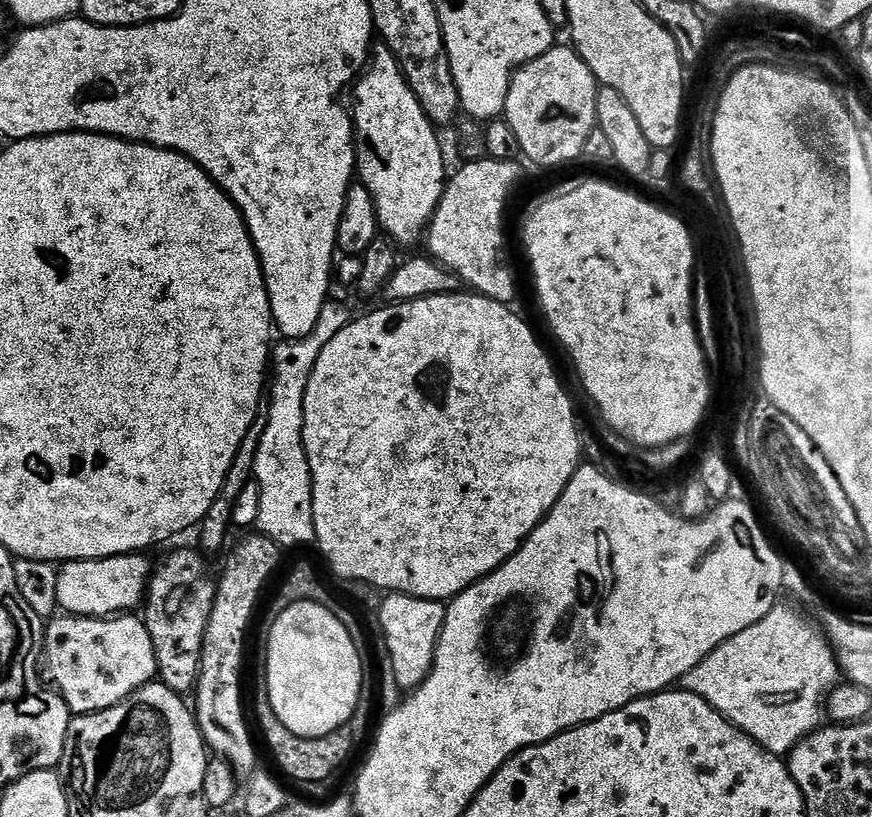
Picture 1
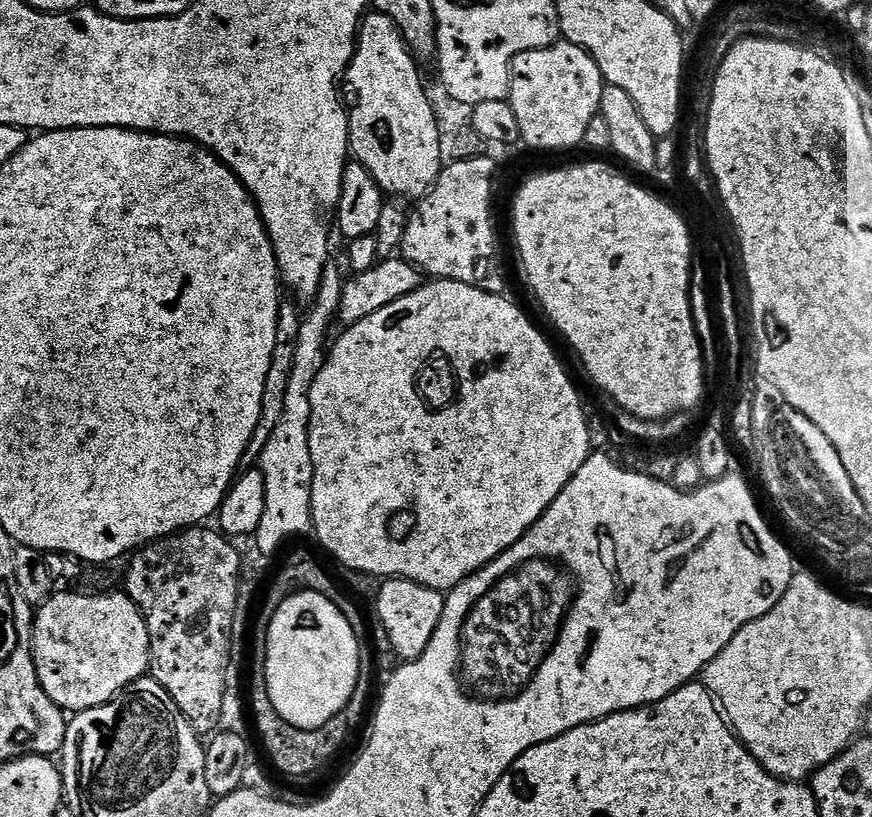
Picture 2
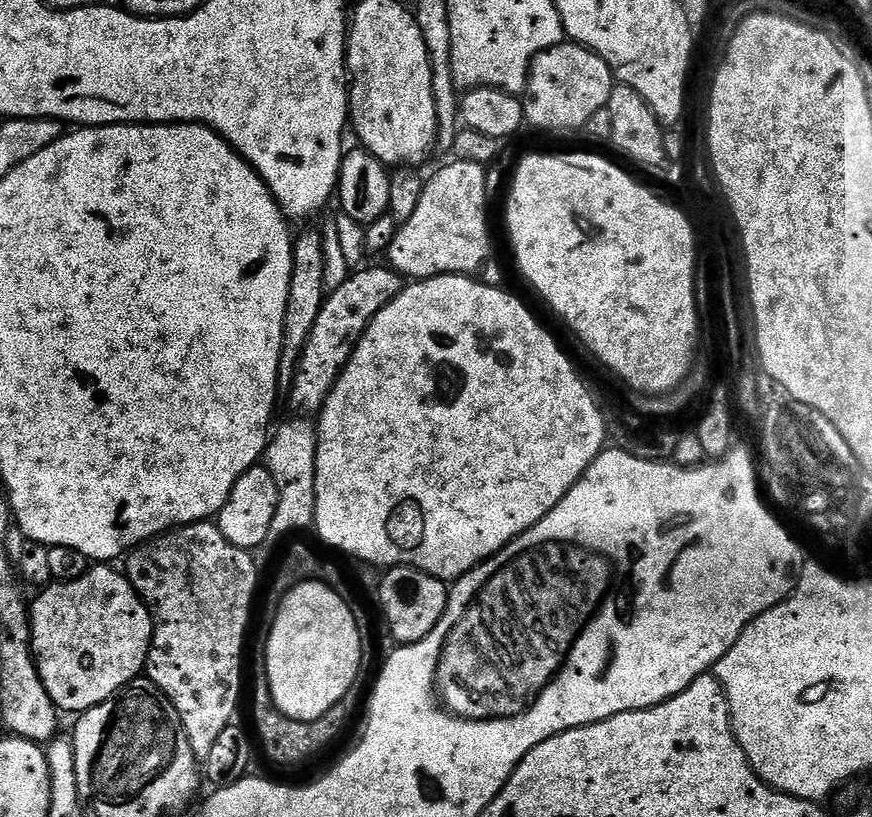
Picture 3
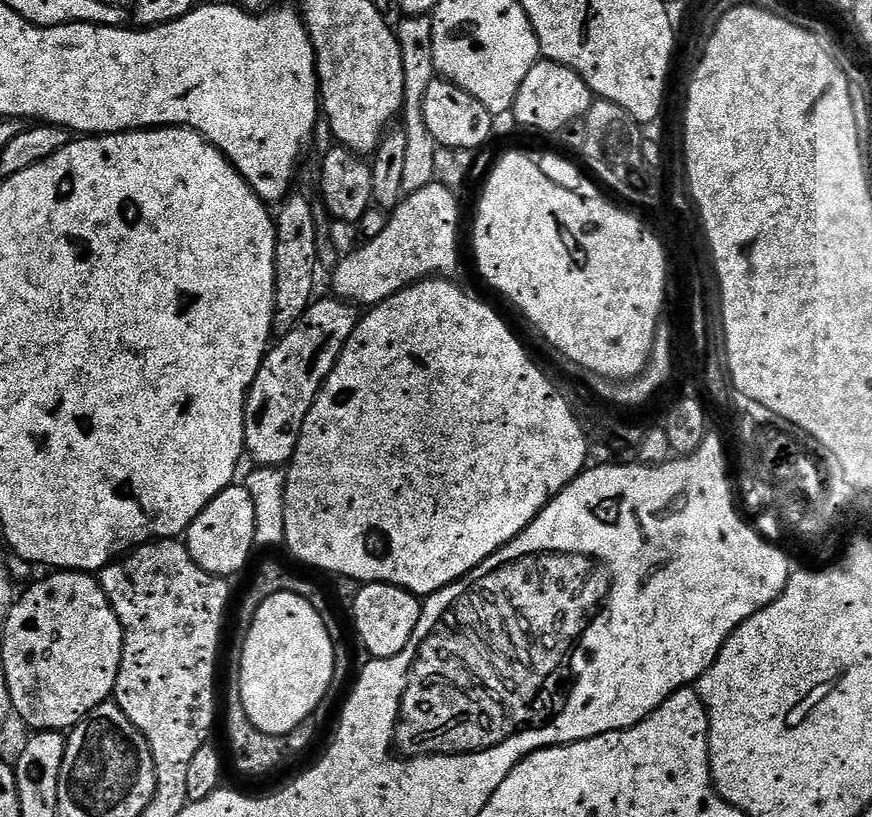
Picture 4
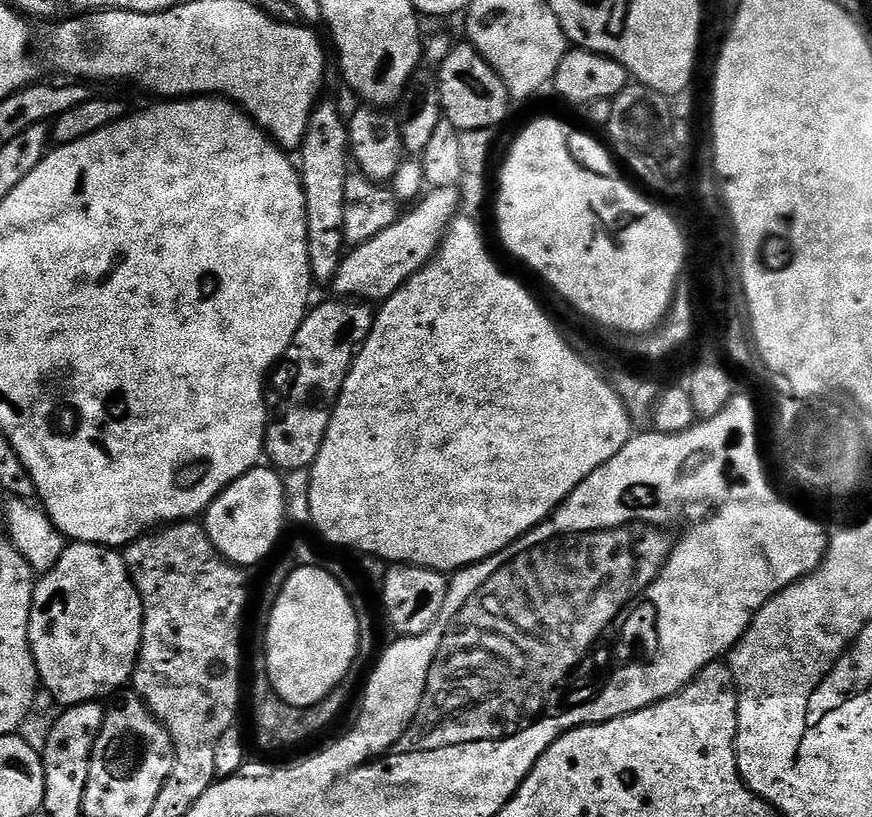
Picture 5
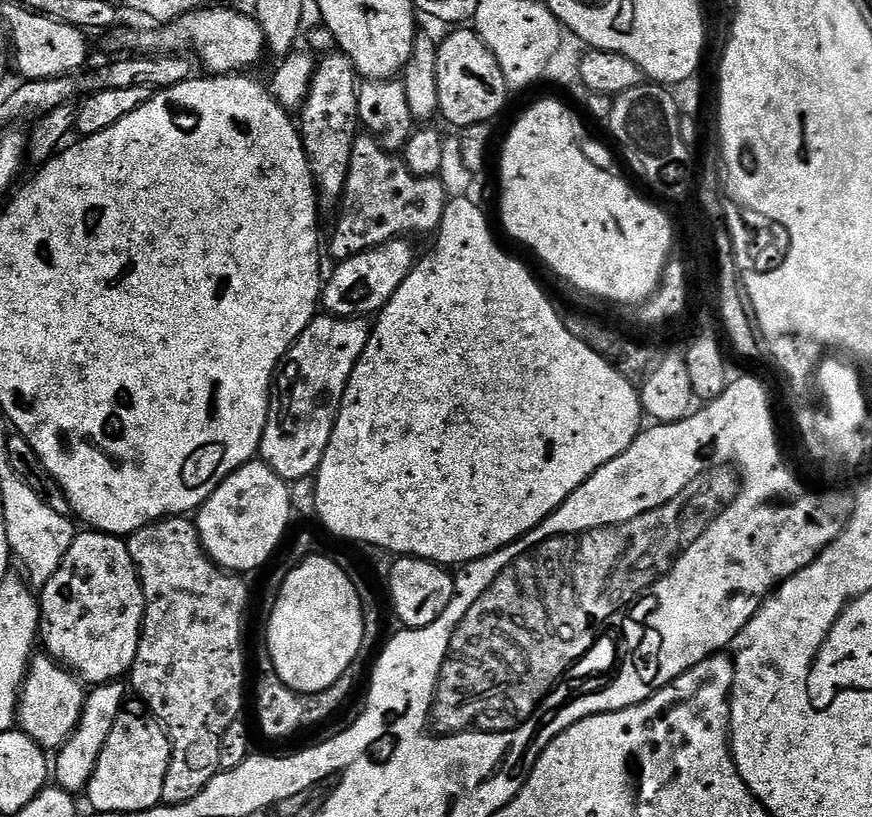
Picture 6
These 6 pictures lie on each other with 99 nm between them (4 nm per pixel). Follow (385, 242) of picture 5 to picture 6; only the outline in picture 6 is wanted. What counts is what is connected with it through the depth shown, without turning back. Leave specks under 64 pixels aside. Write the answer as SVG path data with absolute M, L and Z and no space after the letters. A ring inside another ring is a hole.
M407 239L391 240L359 252L349 260L341 260L335 265L332 277L327 277L322 288L322 308L325 313L334 316L353 318L371 317L371 312L379 313L392 302L392 297L399 293L402 282L414 271L418 256Z

